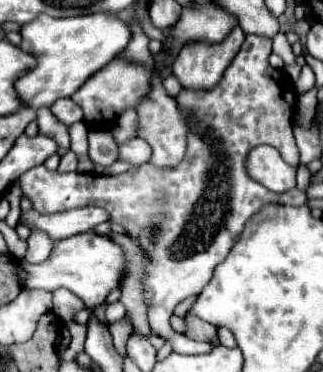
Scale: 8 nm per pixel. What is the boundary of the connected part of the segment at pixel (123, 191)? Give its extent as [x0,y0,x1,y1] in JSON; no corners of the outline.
[19,34,307,354]

